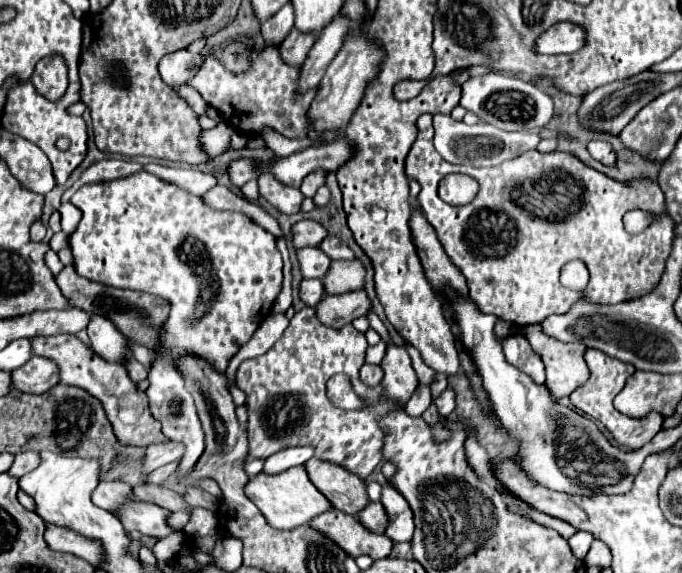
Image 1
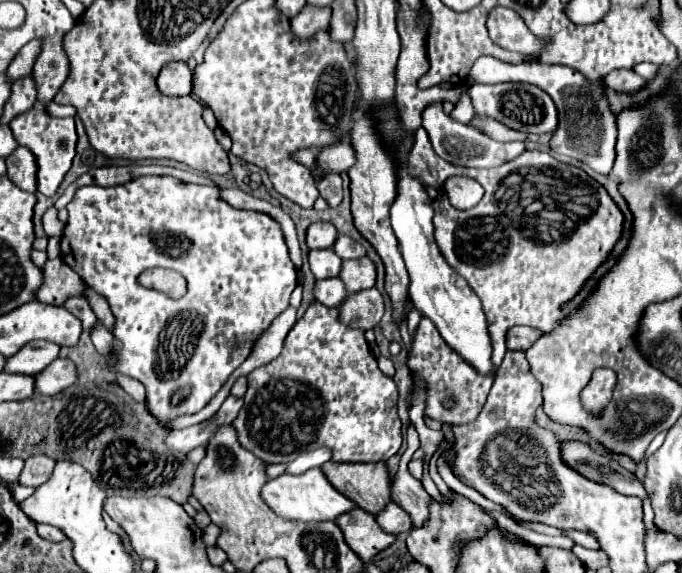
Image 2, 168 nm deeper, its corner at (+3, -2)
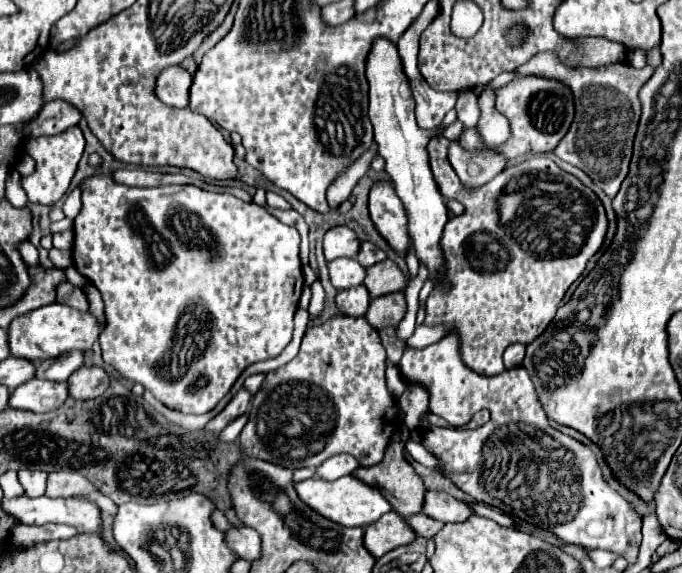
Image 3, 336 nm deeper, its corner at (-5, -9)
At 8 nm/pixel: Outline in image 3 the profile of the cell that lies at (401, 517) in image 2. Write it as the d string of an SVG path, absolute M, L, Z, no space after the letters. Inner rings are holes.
M416 513L416 515L408 517L406 523L412 527L412 531L414 531L418 537L426 537L426 539L428 539L428 537L434 537L434 535L444 527L444 523L432 521L432 519L426 517L424 513Z

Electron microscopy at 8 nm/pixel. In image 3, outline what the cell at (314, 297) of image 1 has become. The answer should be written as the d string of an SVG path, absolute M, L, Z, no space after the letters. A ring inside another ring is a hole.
M364 285L338 291L336 295L336 307L350 317L362 317L368 309L368 303L370 303L370 295Z

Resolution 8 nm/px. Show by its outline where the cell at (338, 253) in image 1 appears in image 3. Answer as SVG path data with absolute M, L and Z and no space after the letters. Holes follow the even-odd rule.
M362 243L360 251L356 255L356 261L362 267L370 267L370 265L374 265L378 261L384 261L384 259L386 259L386 253L382 249L378 249L376 245L372 245L372 243Z

